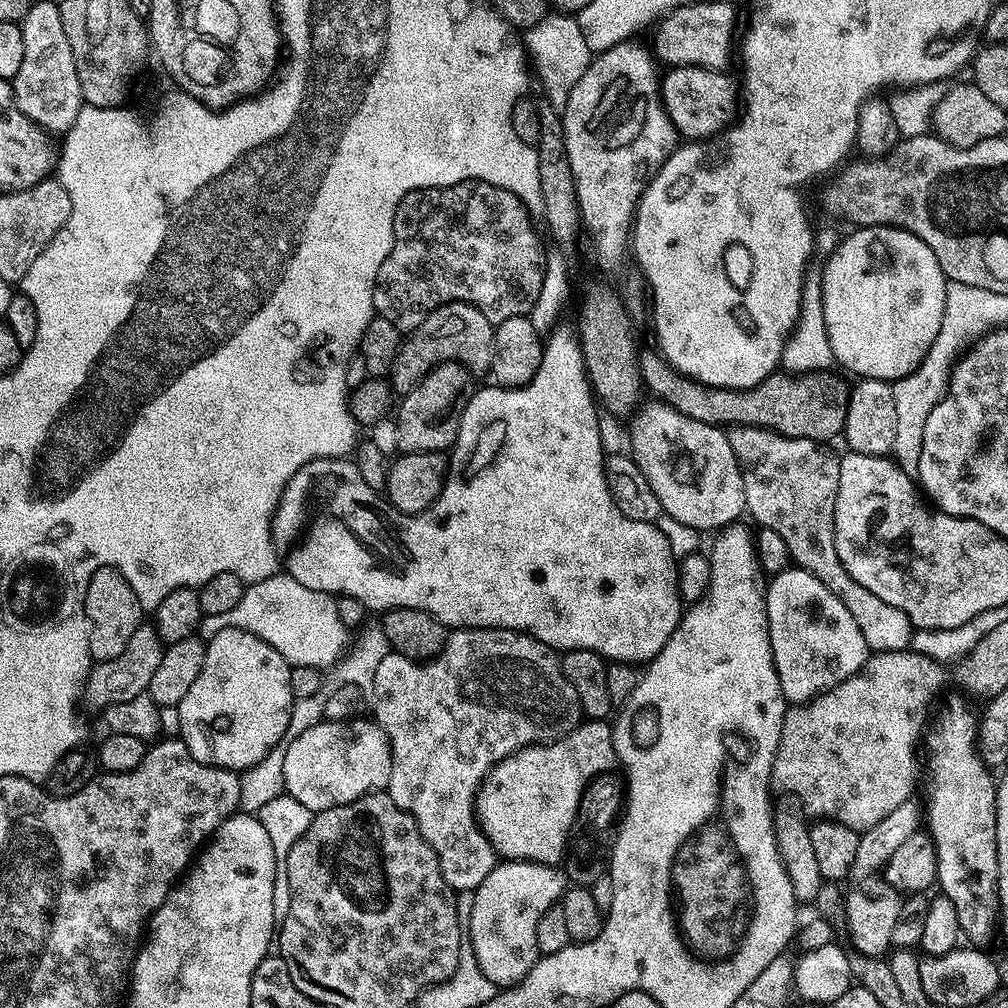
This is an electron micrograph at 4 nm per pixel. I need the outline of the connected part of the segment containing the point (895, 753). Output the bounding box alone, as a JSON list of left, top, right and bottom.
[771,650,945,833]

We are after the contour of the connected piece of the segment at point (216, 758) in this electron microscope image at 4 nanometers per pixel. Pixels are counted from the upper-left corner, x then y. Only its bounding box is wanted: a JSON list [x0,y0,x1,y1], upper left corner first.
[178,628,294,774]

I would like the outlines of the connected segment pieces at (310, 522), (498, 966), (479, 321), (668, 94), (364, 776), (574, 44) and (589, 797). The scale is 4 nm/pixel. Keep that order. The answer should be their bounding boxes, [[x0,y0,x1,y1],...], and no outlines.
[[270,326,682,666],[470,860,566,989],[390,302,494,393],[660,66,738,141],[282,718,392,814],[522,12,592,114],[562,771,626,886]]

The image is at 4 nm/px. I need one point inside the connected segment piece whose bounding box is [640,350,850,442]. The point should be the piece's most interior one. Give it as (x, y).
(813, 405)

